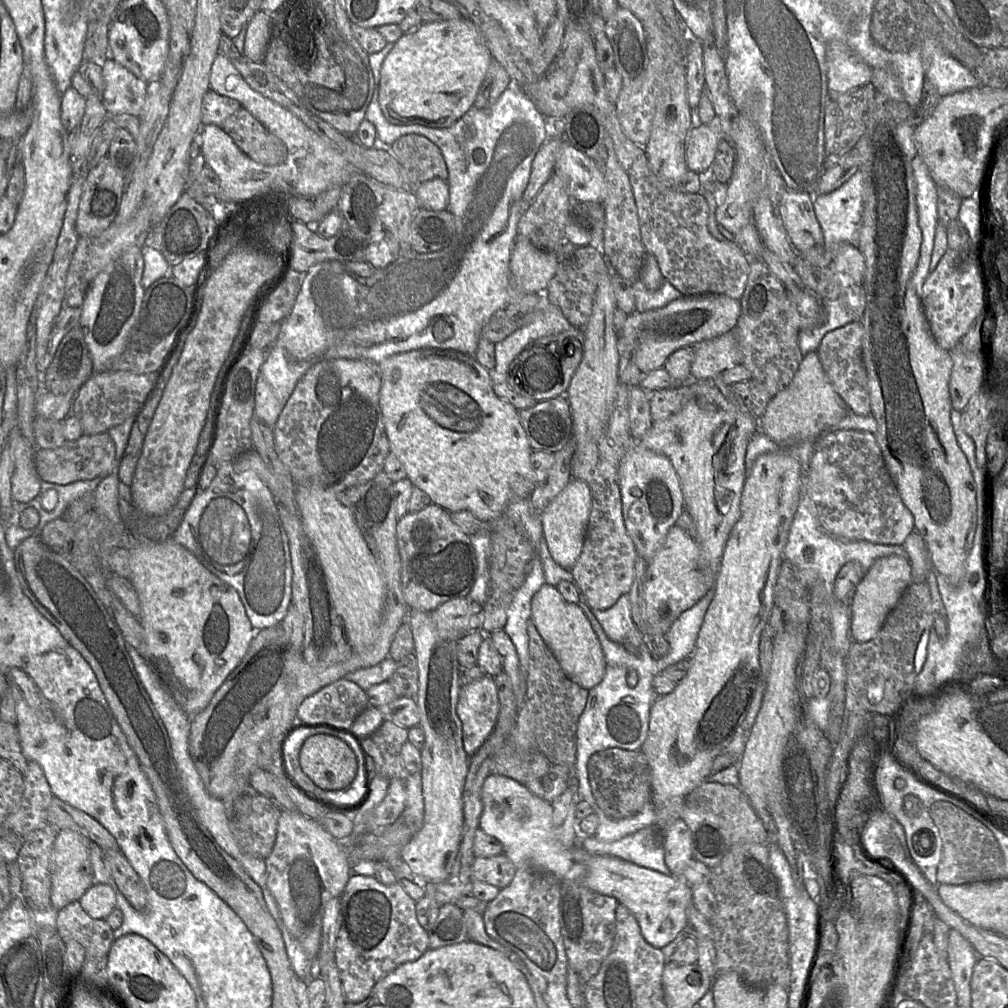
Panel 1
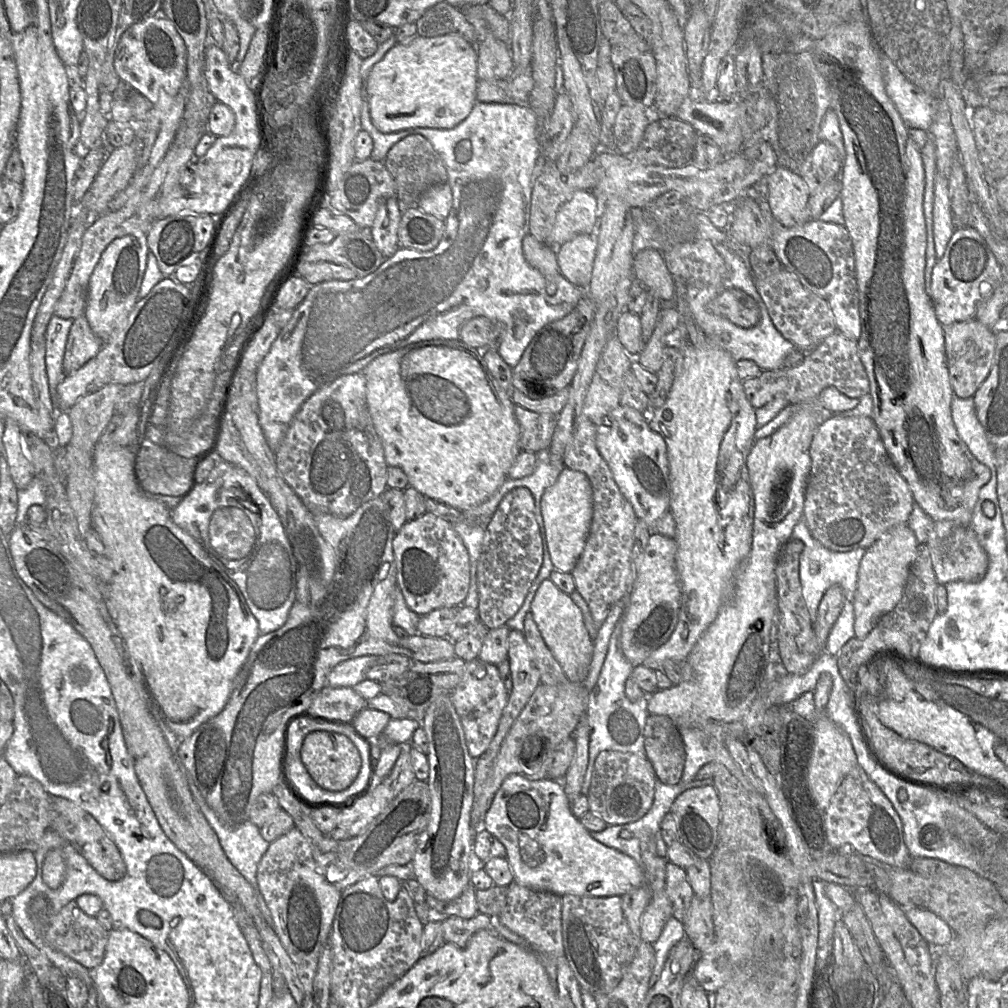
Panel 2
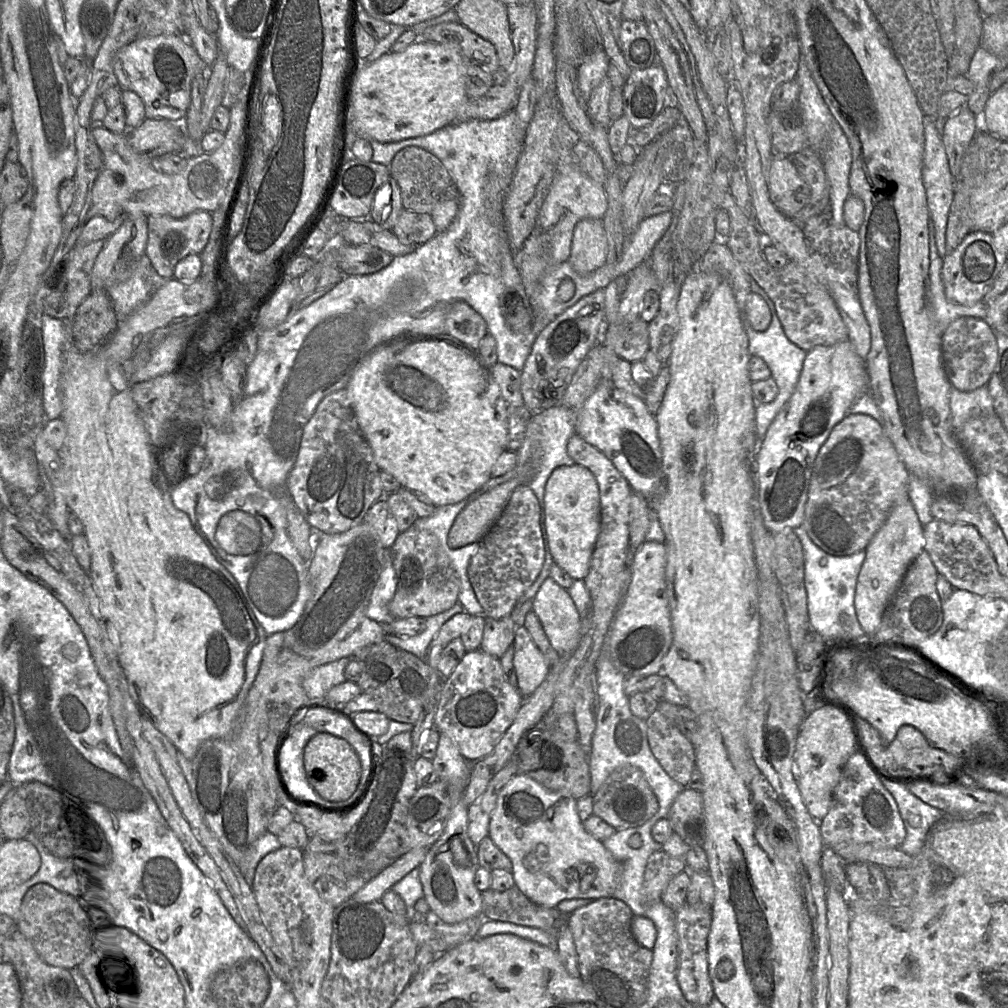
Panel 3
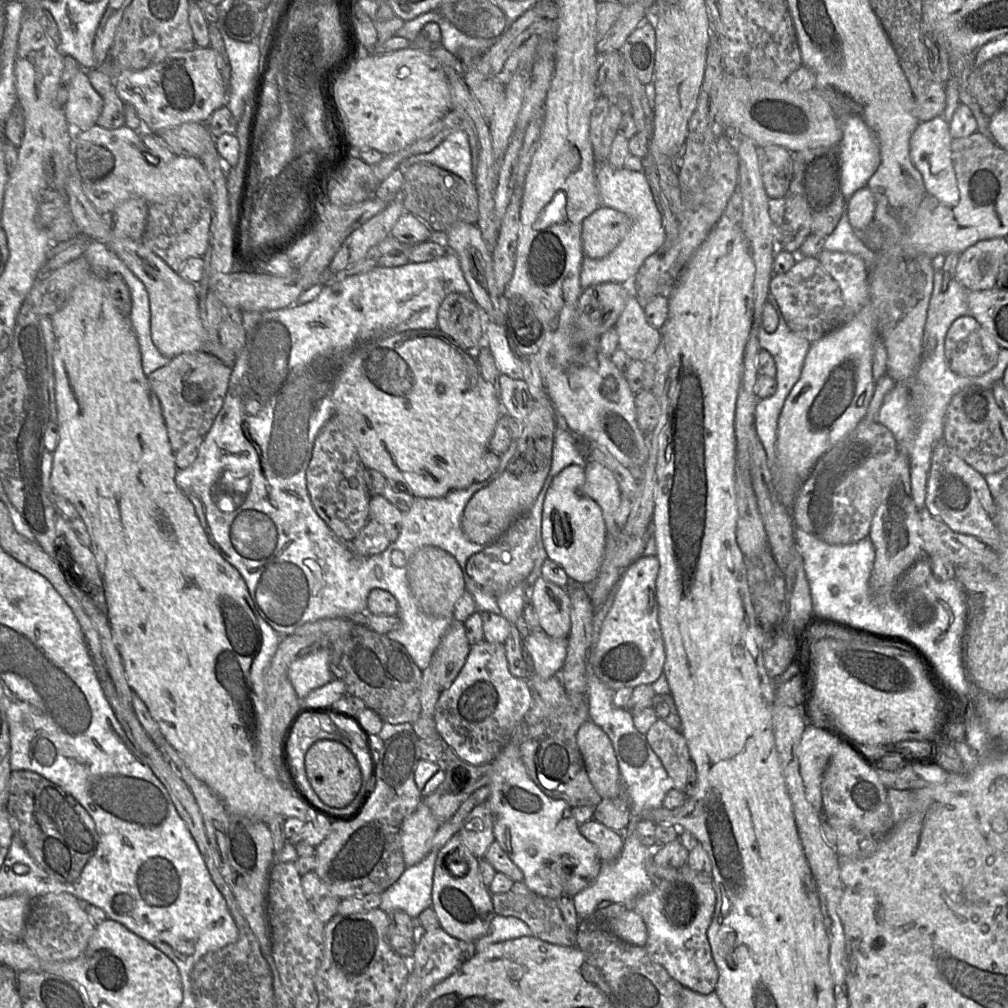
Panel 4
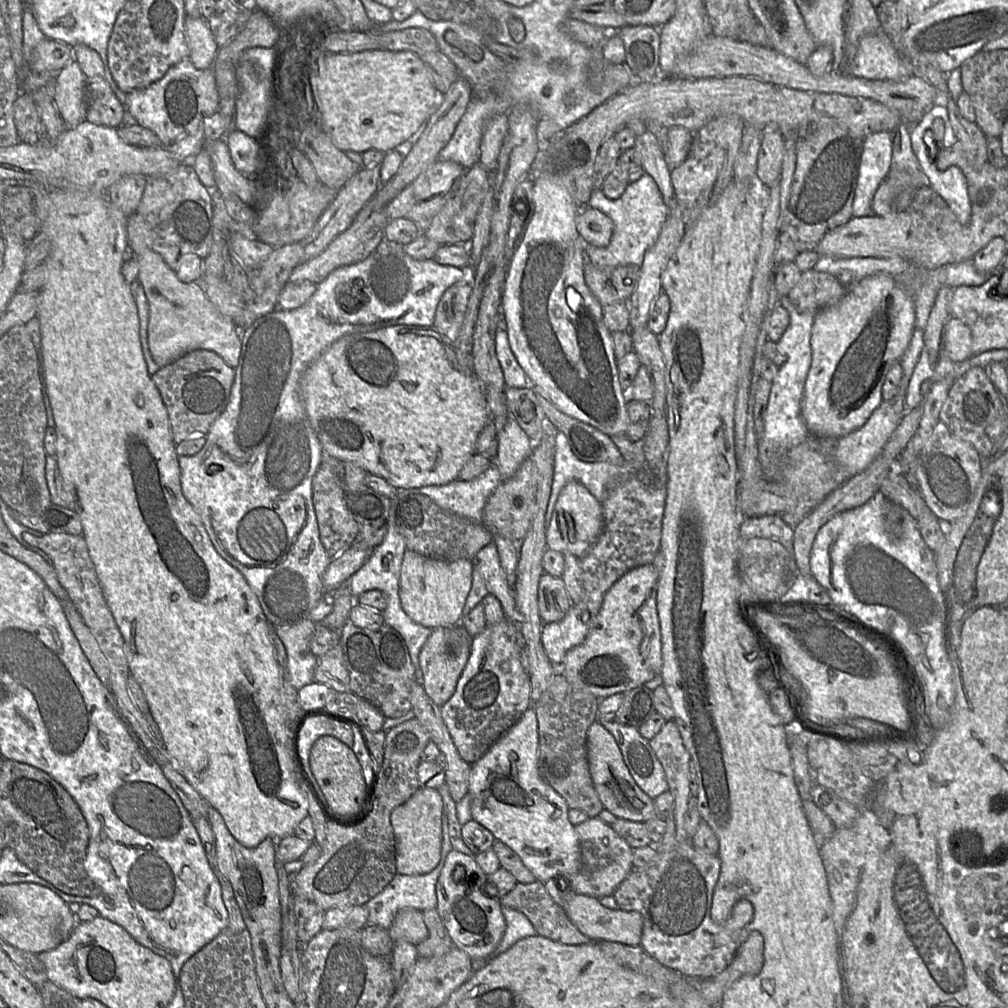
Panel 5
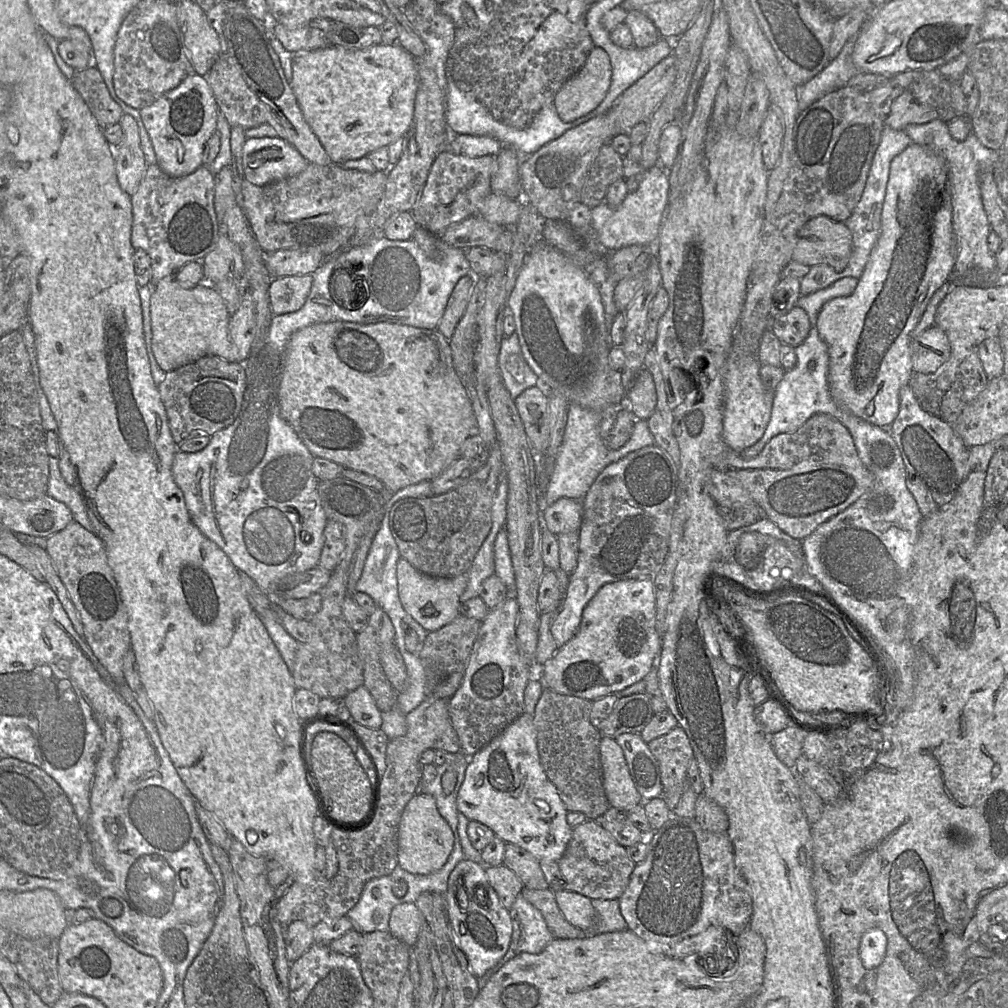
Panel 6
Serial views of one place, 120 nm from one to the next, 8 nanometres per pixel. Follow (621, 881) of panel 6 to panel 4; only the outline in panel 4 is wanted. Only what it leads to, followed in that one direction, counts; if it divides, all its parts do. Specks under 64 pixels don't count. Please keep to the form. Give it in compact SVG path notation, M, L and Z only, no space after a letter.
M594 818L580 824L580 833L597 849L602 863L616 859L623 848L623 833L616 832Z

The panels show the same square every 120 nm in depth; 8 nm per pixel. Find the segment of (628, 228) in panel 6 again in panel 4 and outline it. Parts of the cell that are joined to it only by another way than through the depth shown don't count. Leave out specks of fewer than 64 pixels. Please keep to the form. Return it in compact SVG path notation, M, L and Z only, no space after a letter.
M605 161L597 165L596 182L602 206L626 214L631 220L631 227L621 242L606 257L599 259L584 257L580 273L580 284L583 290L608 282L629 285L645 260L664 244L666 237L660 210L643 171L630 171L624 167L617 169Z

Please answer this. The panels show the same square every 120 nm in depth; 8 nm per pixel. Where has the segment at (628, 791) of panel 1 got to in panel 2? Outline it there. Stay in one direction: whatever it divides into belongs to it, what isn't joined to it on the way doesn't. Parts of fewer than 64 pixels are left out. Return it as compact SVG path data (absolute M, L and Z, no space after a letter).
M602 751L595 760L588 793L590 811L603 819L607 825L622 825L638 821L650 810L655 798L656 774L646 756L618 751Z

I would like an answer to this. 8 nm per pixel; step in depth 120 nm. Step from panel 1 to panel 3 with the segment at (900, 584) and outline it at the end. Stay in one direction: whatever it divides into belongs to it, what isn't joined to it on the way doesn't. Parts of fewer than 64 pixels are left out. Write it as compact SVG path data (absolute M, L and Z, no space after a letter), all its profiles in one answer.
M907 498L895 505L886 521L875 533L868 546L861 566L855 591L854 606L859 624L866 635L872 635L881 622L882 616L898 590L910 564L924 549L924 526Z

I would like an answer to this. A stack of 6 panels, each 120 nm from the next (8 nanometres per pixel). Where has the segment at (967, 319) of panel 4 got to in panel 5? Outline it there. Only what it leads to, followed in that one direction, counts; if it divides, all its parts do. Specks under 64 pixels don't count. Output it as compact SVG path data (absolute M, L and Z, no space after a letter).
M951 318L947 323L944 352L952 362L963 362L973 356L971 330L958 318Z

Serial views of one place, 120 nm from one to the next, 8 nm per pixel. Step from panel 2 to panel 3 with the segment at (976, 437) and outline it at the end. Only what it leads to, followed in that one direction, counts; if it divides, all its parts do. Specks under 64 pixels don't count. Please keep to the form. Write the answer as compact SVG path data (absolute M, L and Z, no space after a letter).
M951 385L949 405L954 430L960 429L964 423L975 415L994 413L993 400L987 385L972 391L960 391Z

